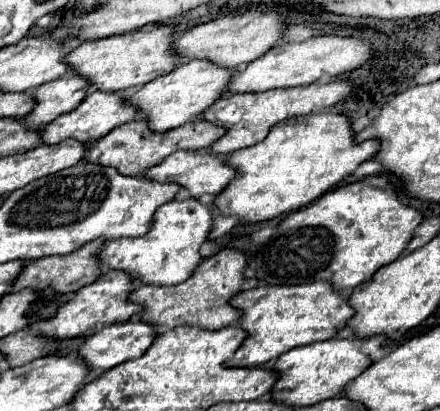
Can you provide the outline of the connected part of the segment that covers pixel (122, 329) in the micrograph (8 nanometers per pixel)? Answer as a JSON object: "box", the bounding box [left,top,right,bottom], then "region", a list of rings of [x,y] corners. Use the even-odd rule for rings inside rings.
{"box":[78,317,156,371],"region":[[[132,317],[124,323],[116,323],[112,327],[102,327],[98,331],[94,331],[92,335],[88,335],[86,341],[82,343],[82,347],[78,349],[78,357],[84,359],[84,365],[88,365],[90,371],[106,371],[106,369],[112,369],[114,365],[140,357],[152,345],[154,337],[156,337],[156,329],[152,325],[140,321],[138,317]]]}

